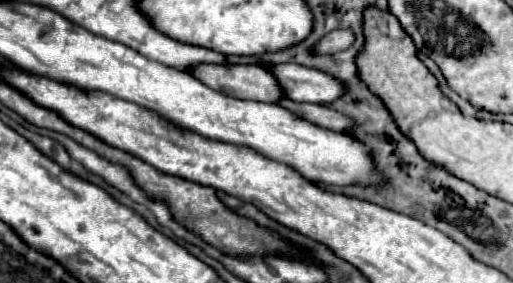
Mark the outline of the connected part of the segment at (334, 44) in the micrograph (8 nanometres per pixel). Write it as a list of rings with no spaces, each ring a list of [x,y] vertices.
[[[333,30],[313,46],[313,54],[335,54],[339,50],[345,50],[345,46],[349,46],[351,42],[353,36],[349,34],[349,30]]]

